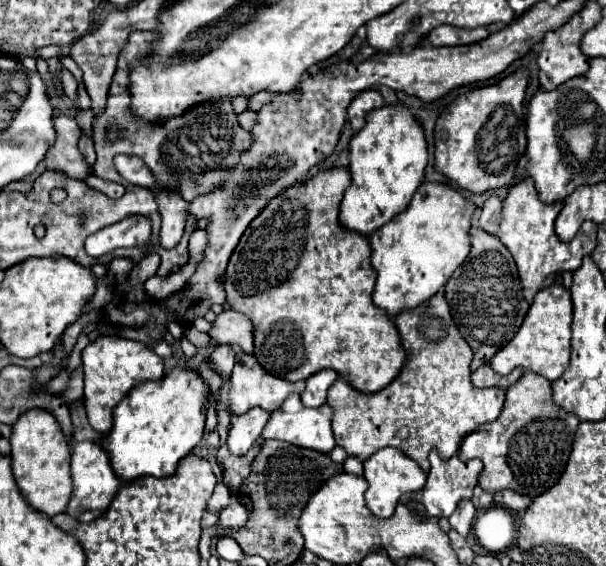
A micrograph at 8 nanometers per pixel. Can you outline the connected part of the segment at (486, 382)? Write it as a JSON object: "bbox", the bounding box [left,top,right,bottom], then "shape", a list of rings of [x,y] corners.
{"bbox":[472,365,522,389],"shape":[[[490,365],[486,367],[478,367],[478,371],[472,373],[472,385],[474,387],[500,387],[500,389],[508,389],[510,385],[514,385],[522,375],[522,369],[514,369],[510,375],[500,377],[498,373],[492,371]]]}

